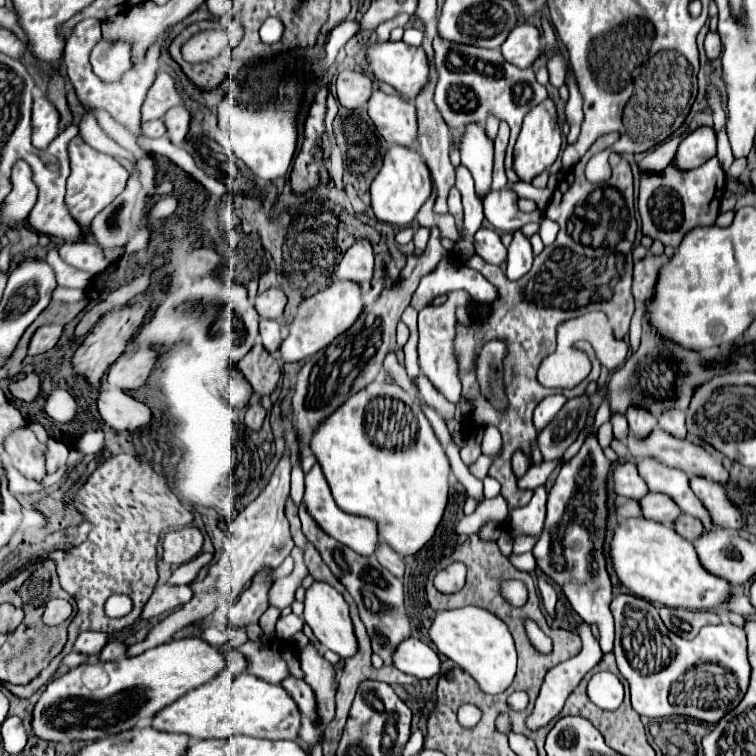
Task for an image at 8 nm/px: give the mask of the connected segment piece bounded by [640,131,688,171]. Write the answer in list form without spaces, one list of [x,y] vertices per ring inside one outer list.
[[[684,131],[680,137],[668,139],[664,143],[660,143],[654,151],[650,151],[642,161],[640,161],[640,169],[642,171],[662,171],[676,155],[678,145],[682,143],[682,139],[688,135],[688,131]]]

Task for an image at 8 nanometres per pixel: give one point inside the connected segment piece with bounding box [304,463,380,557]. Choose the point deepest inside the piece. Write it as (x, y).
(359, 533)

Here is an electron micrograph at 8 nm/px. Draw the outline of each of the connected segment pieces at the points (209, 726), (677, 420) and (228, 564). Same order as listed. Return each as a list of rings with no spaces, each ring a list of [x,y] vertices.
[[[242,673],[226,681],[224,675],[188,691],[182,699],[162,709],[152,727],[166,733],[184,733],[192,739],[226,739],[230,735],[252,735],[264,739],[298,739],[300,709],[282,685],[262,681],[252,673]]]
[[[666,411],[666,415],[658,417],[658,427],[678,439],[686,437],[686,417],[682,411]]]
[[[286,447],[284,457],[280,459],[270,483],[264,487],[264,491],[250,505],[246,505],[246,509],[238,515],[238,519],[234,519],[228,525],[226,541],[222,546],[220,557],[214,565],[210,565],[206,581],[198,581],[198,583],[192,581],[192,589],[194,589],[192,601],[188,605],[182,605],[180,611],[172,611],[170,621],[156,623],[144,641],[134,643],[132,647],[126,649],[126,657],[140,655],[146,649],[168,643],[176,631],[180,631],[182,627],[196,623],[198,619],[204,619],[206,615],[210,615],[218,607],[220,601],[230,601],[230,603],[236,601],[236,597],[246,587],[246,583],[250,583],[250,579],[256,571],[260,571],[262,567],[278,567],[290,555],[294,541],[290,537],[290,523],[288,523],[286,513],[284,513],[286,499],[290,495],[290,469],[292,469],[288,455],[290,453]]]

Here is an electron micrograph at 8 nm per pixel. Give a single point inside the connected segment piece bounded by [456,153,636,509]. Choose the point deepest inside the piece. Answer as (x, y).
(567, 279)

